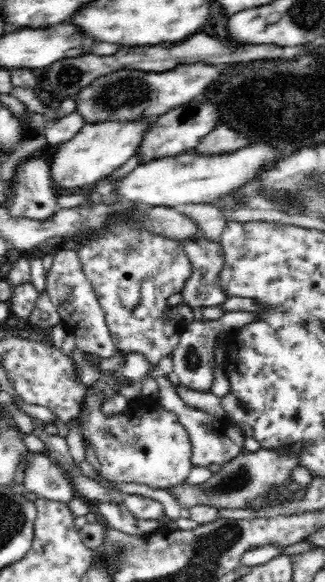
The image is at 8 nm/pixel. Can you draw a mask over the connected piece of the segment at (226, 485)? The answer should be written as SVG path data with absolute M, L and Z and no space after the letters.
M260 448L259 451L255 453L241 453L236 456L234 459L230 461L226 461L226 463L218 464L220 468L218 471L212 473L210 478L203 482L202 484L190 484L184 481L180 481L180 483L176 483L176 485L170 485L170 487L165 488L170 495L172 495L182 506L182 508L193 508L197 505L206 505L210 506L216 510L221 509L252 509L259 510L262 508L270 507L274 504L280 504L284 500L288 500L283 497L278 492L280 487L284 489L288 489L287 485L294 481L291 479L291 473L294 471L294 468L298 466L298 454L295 453L295 450L292 450L292 454L289 453L290 448L288 448L288 455L278 455L276 450L266 450L264 448Z

